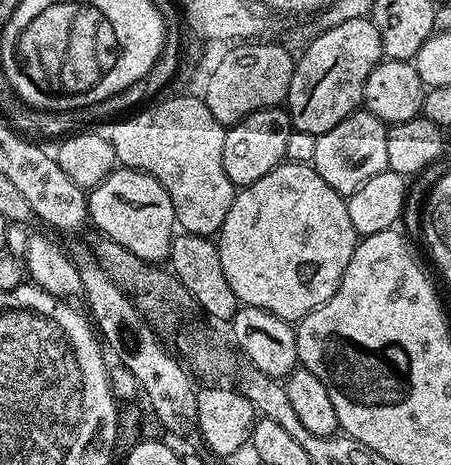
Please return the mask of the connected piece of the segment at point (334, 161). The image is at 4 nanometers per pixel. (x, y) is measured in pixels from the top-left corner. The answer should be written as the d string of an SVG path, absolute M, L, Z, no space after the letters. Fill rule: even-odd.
M357 109L352 114L338 121L334 129L316 136L312 168L342 196L352 195L359 187L366 185L370 177L378 177L378 173L388 170L386 161L386 133L389 124L383 123L366 110Z

